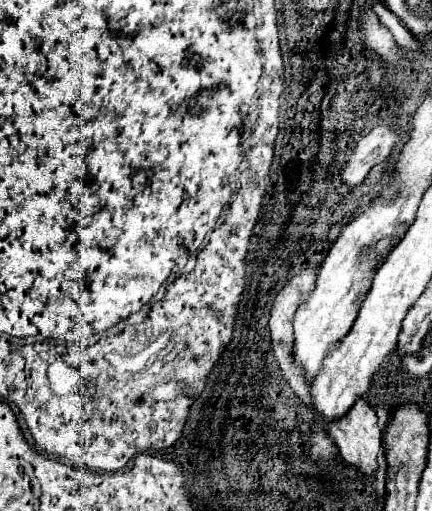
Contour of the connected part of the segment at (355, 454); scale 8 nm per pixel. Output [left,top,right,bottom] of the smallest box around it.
[327,398,381,474]

